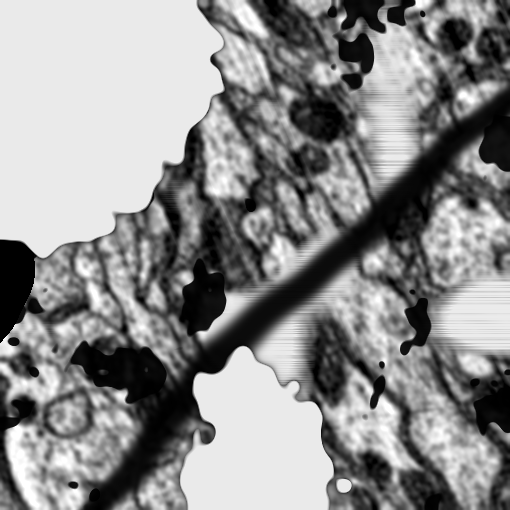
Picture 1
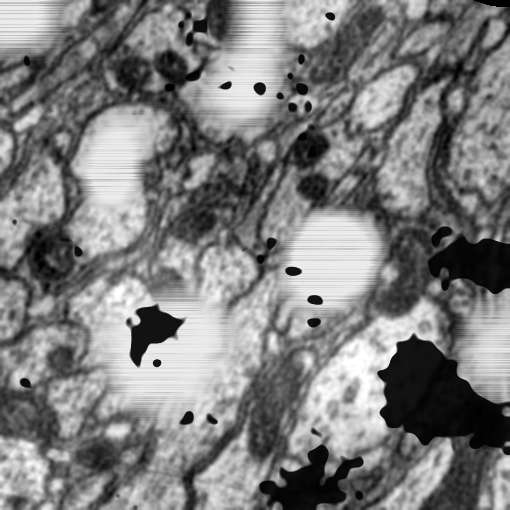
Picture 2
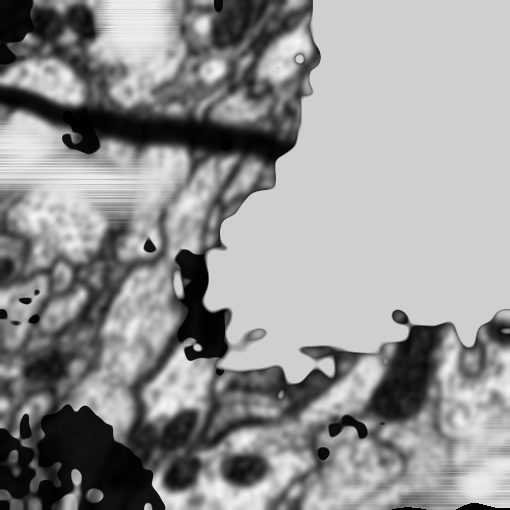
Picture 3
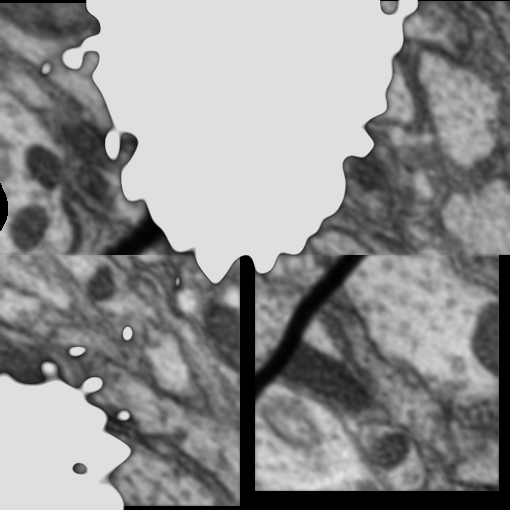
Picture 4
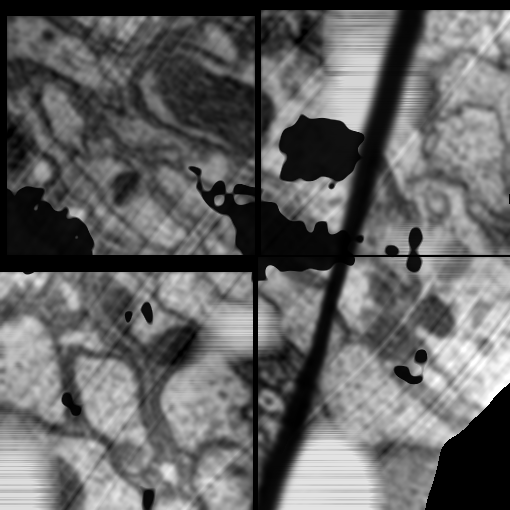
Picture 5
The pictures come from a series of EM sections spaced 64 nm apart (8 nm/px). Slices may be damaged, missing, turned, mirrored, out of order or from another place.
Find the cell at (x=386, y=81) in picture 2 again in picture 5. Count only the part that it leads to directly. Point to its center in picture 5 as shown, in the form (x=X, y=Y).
(x=68, y=125)

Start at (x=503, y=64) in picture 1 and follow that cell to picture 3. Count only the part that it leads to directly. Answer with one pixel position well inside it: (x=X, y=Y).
(x=62, y=10)

